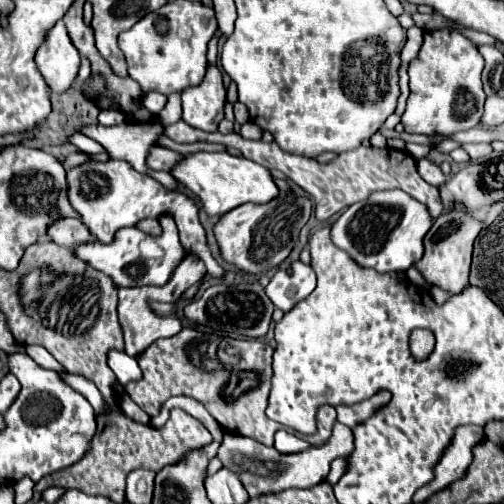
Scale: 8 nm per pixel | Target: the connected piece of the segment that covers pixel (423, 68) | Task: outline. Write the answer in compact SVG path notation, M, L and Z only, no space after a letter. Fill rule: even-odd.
M426 31L422 49L408 67L410 97L402 113L404 131L428 137L452 137L458 131L476 127L484 113L482 107L486 99L480 81L482 69L484 59L478 55L476 45L458 31Z

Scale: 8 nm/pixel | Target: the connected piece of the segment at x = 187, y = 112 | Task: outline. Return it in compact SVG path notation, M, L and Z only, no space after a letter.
M208 63L206 77L202 85L182 91L182 119L200 131L216 131L218 123L224 119L224 103L226 103L226 89L222 85L222 71Z

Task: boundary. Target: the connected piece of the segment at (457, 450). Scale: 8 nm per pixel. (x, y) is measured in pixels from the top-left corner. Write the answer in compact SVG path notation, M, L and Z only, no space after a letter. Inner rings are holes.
M474 425L460 426L456 429L450 447L442 455L440 463L436 465L436 477L432 483L424 485L424 491L416 491L412 503L424 503L430 495L438 493L442 487L448 487L466 475L466 467L472 463L472 449L478 441L485 438L483 427Z

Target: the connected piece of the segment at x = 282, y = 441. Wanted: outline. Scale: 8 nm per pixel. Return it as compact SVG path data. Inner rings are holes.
M280 429L276 435L274 435L274 449L280 451L280 453L296 453L296 451L302 451L302 449L308 449L310 443L306 443L304 439L300 437L294 437L292 433Z

